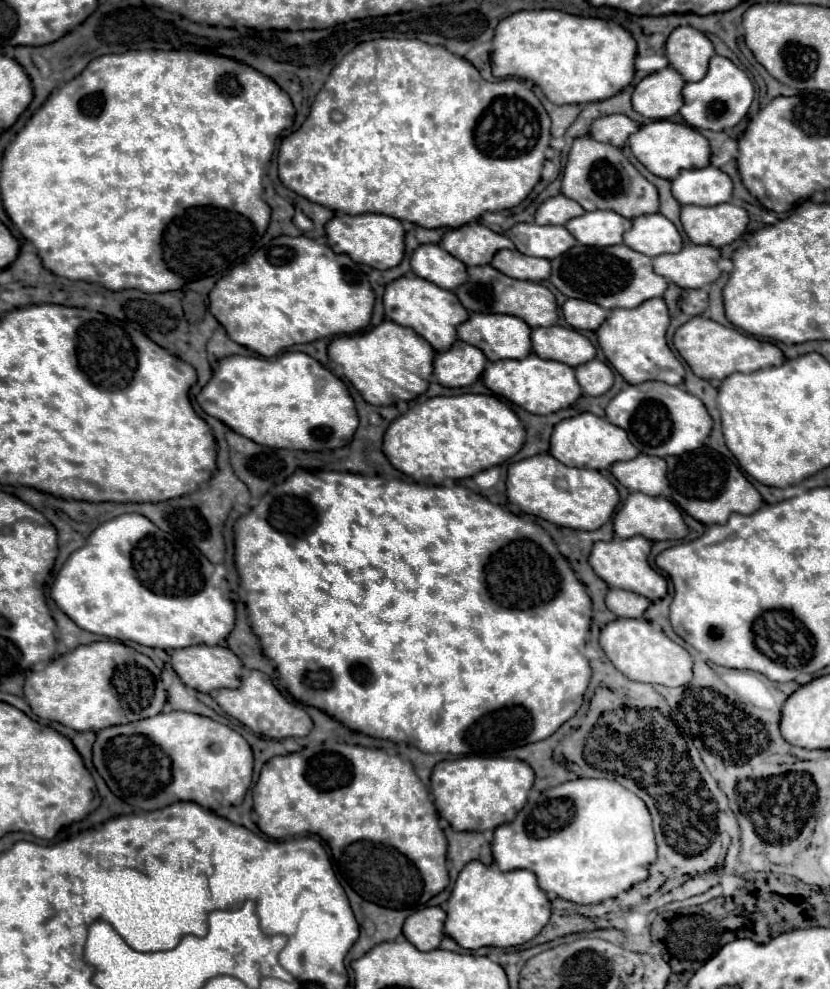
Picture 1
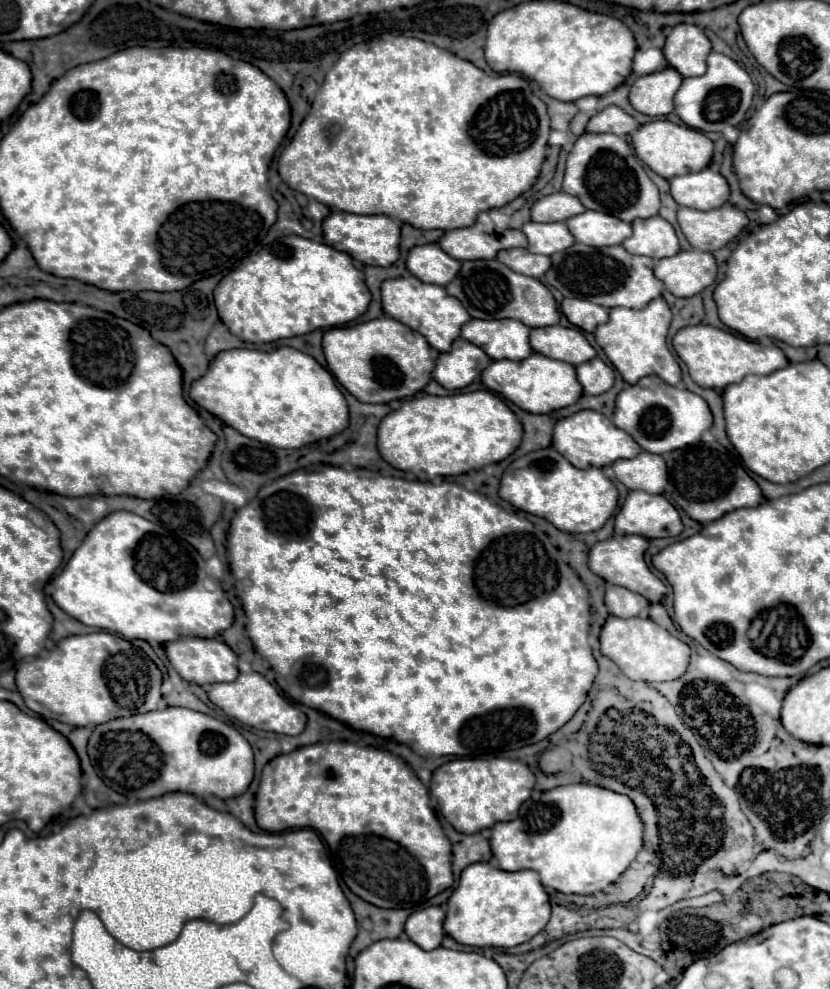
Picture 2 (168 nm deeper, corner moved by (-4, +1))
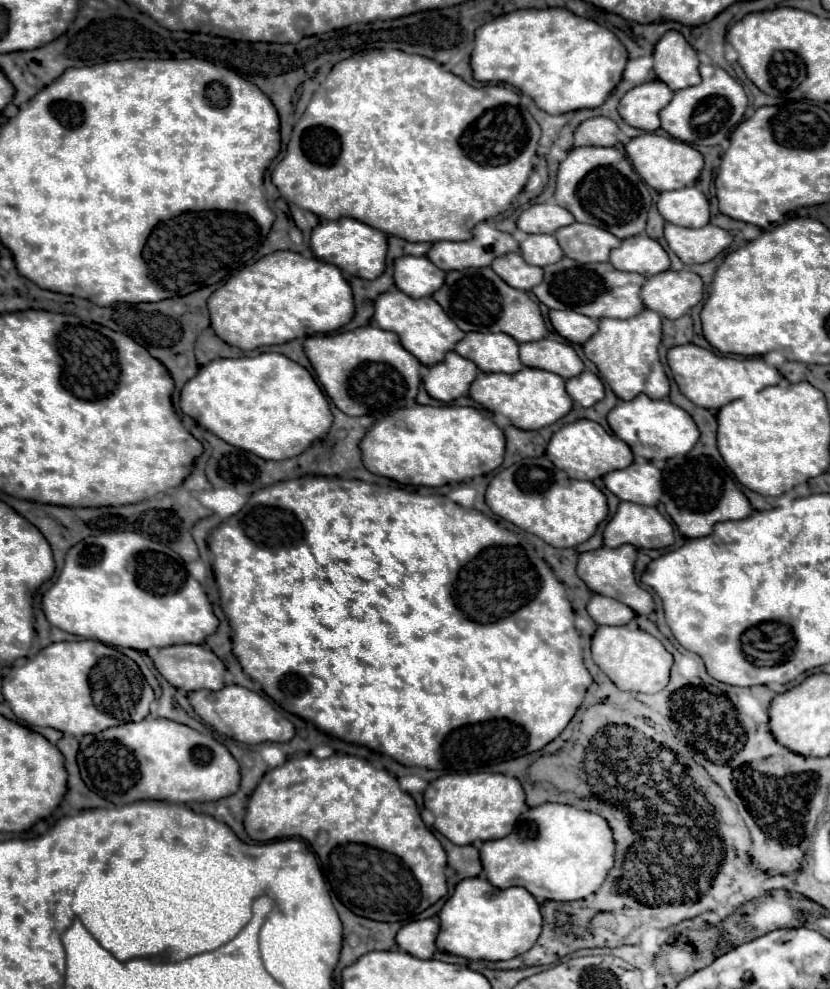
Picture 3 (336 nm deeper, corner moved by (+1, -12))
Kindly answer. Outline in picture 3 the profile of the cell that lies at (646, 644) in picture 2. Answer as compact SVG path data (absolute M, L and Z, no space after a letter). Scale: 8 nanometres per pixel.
M597 626L591 640L591 656L619 690L645 694L665 688L673 664L673 656L665 650L665 646L649 632L643 632L635 626Z

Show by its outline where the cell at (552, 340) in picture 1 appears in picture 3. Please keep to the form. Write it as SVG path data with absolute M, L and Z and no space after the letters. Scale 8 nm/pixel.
M541 338L537 342L519 344L519 358L523 366L547 370L561 378L573 378L583 372L583 362L569 344Z

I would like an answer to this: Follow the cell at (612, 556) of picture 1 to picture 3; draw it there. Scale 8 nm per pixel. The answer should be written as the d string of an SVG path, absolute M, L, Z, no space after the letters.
M623 544L619 548L597 548L593 552L583 552L579 554L577 560L577 574L579 578L591 588L591 592L601 594L601 596L609 596L615 600L621 600L623 604L627 604L629 608L633 608L635 614L639 616L649 616L655 608L653 598L647 590L643 590L641 586L637 586L635 582L635 574L633 574L633 564L637 558L637 548L633 548L631 544Z

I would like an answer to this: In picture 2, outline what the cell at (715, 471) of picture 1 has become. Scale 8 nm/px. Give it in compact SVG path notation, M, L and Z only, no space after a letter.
M700 443L678 449L664 455L668 473L670 473L670 497L674 505L684 509L694 521L710 523L720 519L722 515L740 509L740 507L756 507L762 503L762 491L758 483L746 473L740 457L730 453L722 445L706 445Z

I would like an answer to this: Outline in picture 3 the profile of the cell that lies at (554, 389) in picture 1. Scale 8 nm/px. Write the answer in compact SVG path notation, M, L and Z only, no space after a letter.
M523 368L515 374L481 374L469 388L469 396L493 414L503 414L519 430L539 430L563 418L573 402L565 392L565 380L553 376L553 372L541 372L537 368Z

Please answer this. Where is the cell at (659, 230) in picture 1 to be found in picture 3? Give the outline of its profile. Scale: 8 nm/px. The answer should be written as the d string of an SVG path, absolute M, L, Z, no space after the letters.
M645 234L625 238L621 246L611 252L609 262L617 270L637 272L641 276L655 276L669 270L669 256L663 246Z

